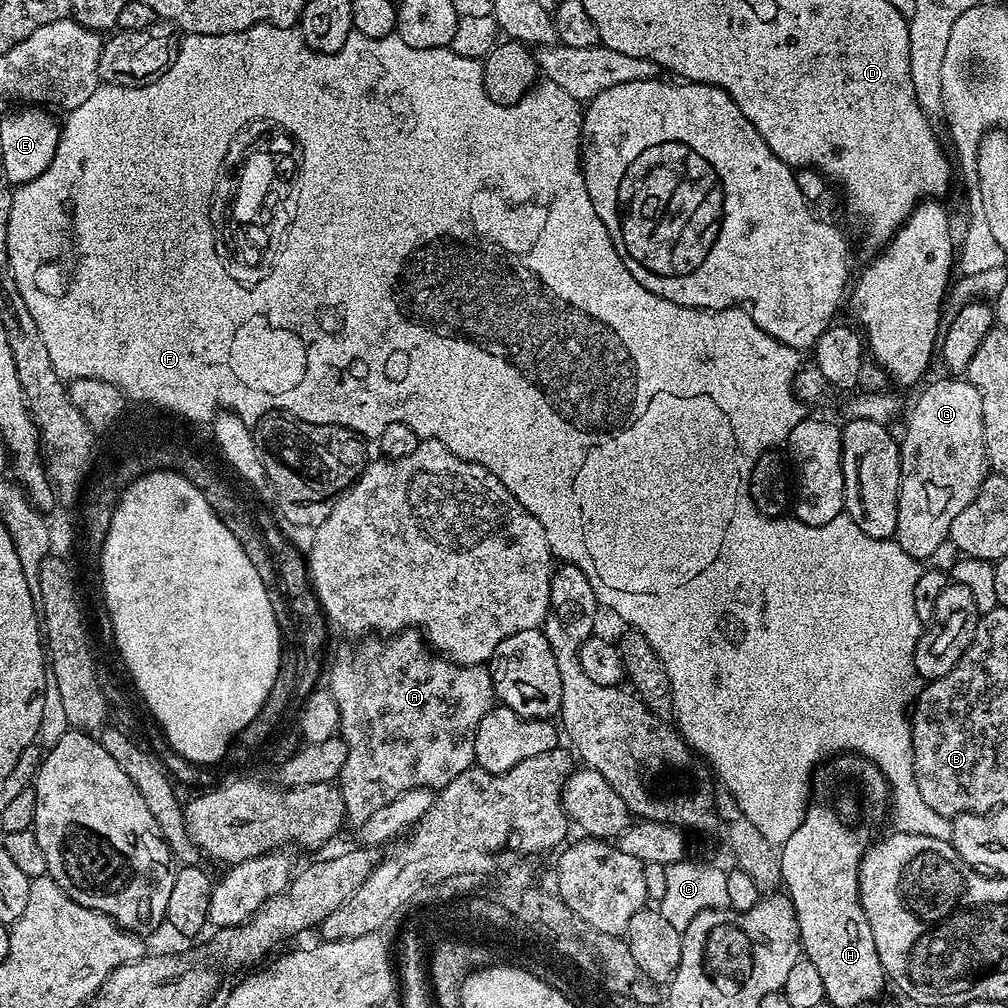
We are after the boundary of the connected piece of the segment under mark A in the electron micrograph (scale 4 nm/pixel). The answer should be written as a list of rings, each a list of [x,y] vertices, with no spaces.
[[[405,630],[395,638],[372,638],[364,644],[348,661],[345,662],[344,668],[336,668],[332,672],[332,684],[330,691],[334,702],[338,704],[338,714],[340,715],[340,725],[338,727],[338,736],[344,740],[348,747],[346,762],[342,766],[339,777],[338,787],[340,797],[344,803],[344,814],[349,821],[352,820],[359,826],[369,823],[379,812],[382,806],[394,802],[407,792],[414,792],[417,788],[426,788],[429,790],[439,790],[445,788],[451,780],[460,772],[465,772],[467,768],[473,767],[476,755],[474,754],[474,738],[482,718],[487,714],[488,709],[493,707],[494,693],[492,690],[492,673],[487,667],[478,664],[456,664],[447,658],[441,658],[439,655],[430,651],[425,637],[416,630]]]

